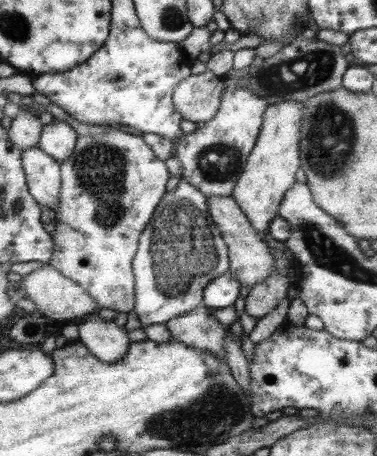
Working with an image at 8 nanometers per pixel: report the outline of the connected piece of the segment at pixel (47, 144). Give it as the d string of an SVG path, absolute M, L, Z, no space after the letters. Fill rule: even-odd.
M53 120L51 123L43 125L38 146L52 155L56 161L62 163L72 155L77 138L78 134L69 123Z

